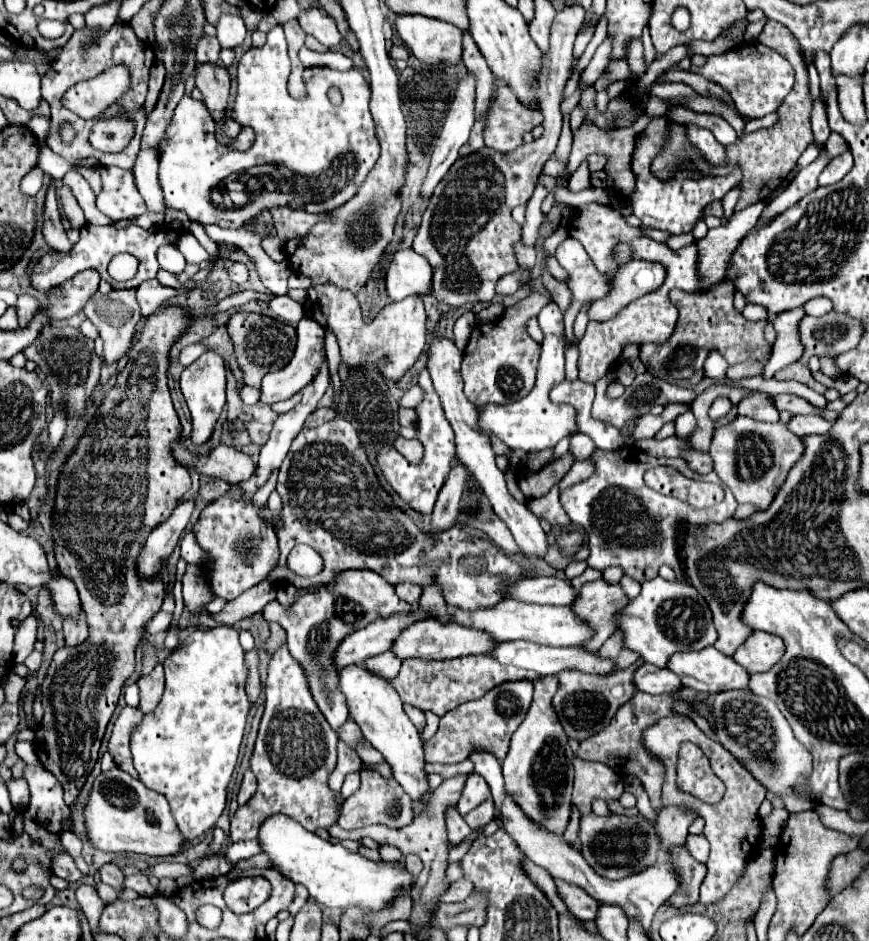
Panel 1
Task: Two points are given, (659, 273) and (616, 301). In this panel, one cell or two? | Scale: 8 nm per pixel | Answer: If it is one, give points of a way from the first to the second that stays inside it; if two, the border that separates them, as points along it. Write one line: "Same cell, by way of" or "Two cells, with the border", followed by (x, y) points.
Same cell, by way of (655, 284)

